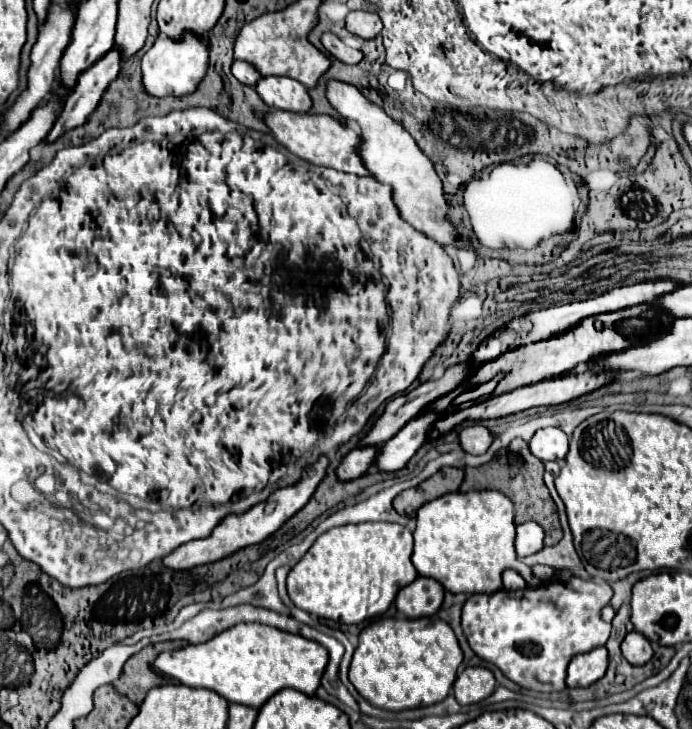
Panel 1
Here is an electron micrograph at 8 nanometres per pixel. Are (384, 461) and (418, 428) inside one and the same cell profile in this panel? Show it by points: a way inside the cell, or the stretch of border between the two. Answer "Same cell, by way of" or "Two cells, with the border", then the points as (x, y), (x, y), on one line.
Same cell, by way of (398, 454), (405, 437)

